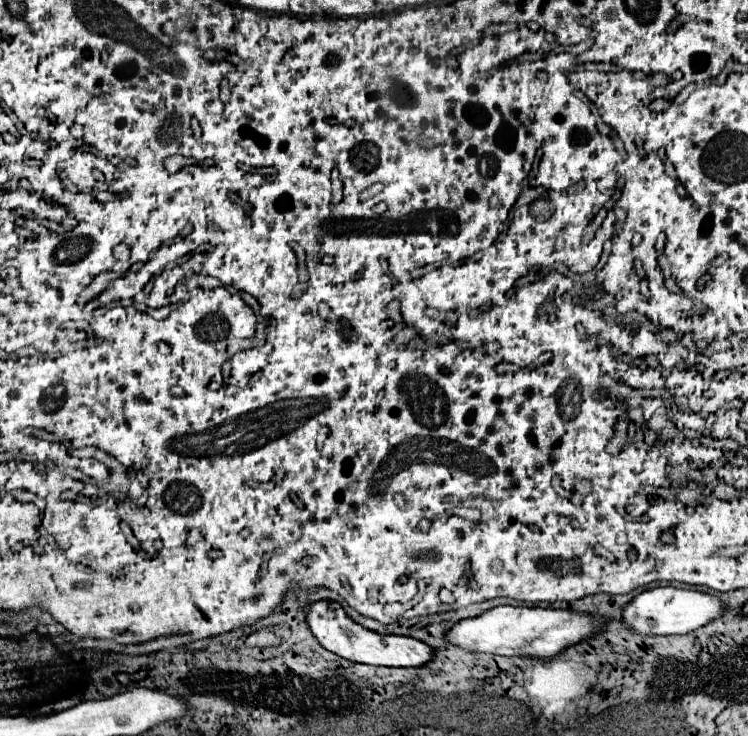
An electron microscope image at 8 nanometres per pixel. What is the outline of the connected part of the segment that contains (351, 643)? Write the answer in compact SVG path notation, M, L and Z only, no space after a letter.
M318 601L306 607L304 611L306 611L306 621L316 639L320 641L320 645L324 645L328 651L348 661L366 665L384 665L384 667L422 667L434 657L434 649L420 639L404 635L380 635L370 629L364 629L362 625L354 623L336 601Z

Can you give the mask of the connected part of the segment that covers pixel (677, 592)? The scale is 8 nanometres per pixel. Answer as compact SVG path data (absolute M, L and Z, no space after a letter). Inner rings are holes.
M656 587L640 593L632 599L622 611L622 621L642 633L642 635L680 635L696 631L710 621L724 615L726 603L722 603L716 595L700 593L694 589L676 589L676 587Z

